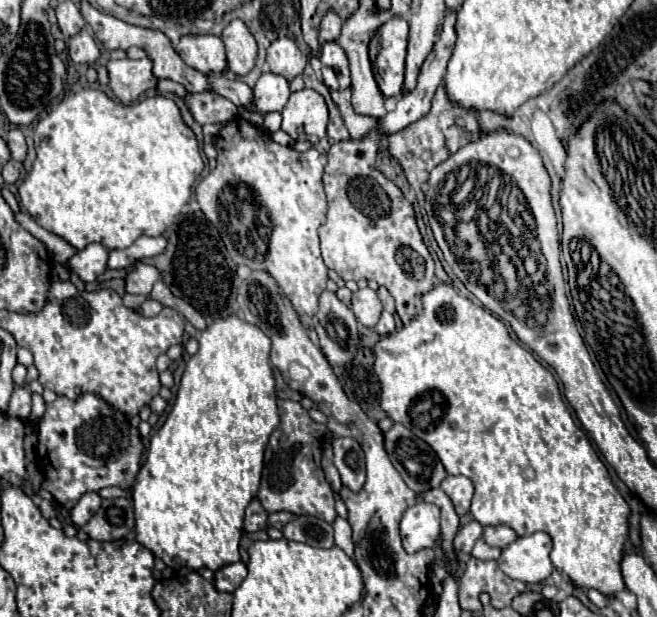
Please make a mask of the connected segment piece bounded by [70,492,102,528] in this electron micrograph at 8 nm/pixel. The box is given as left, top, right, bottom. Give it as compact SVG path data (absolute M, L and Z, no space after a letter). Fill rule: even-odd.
M86 492L70 512L72 524L82 528L92 518L92 514L100 508L100 502L102 502L102 498L98 492Z

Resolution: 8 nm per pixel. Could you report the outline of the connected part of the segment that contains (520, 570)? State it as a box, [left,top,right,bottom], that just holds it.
[498,532,554,584]

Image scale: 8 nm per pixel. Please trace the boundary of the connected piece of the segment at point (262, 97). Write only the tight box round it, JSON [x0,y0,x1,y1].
[254,74,290,112]

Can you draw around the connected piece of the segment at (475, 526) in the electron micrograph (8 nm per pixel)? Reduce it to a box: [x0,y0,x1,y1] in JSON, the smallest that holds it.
[454,520,482,554]

